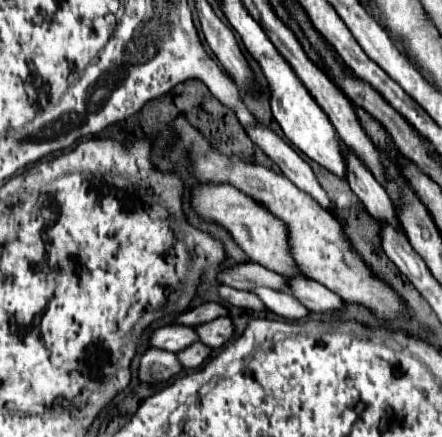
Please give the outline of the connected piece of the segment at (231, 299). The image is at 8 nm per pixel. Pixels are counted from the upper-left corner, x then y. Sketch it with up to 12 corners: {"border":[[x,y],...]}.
{"border":[[220,285],[220,295],[228,305],[266,309],[256,295]]}

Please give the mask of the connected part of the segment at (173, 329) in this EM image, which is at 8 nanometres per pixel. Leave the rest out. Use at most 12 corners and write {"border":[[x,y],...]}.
{"border":[[166,325],[152,331],[150,347],[174,351],[198,341],[186,325]]}

